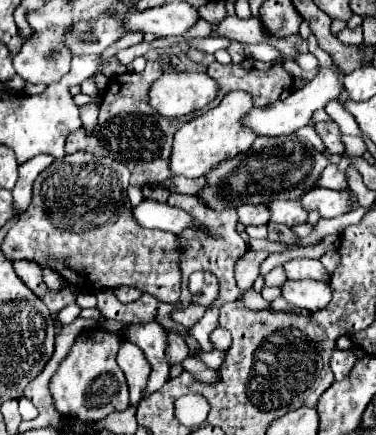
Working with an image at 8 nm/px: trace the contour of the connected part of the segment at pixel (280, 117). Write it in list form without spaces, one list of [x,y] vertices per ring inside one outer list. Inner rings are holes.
[[[332,67],[332,69],[320,69],[318,77],[312,79],[304,89],[298,89],[298,91],[292,91],[284,101],[276,101],[272,105],[266,105],[266,107],[252,107],[248,111],[248,115],[242,119],[242,125],[252,129],[256,135],[264,135],[264,137],[278,137],[278,135],[290,135],[294,133],[296,129],[308,125],[310,117],[314,111],[318,109],[324,109],[324,105],[330,101],[330,99],[338,99],[338,95],[342,95],[342,79],[344,75],[338,73],[338,67]]]

